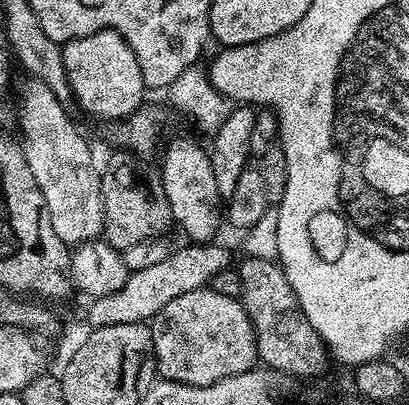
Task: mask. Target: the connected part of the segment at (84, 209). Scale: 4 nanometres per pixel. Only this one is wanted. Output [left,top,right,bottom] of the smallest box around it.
[20,79,104,247]

